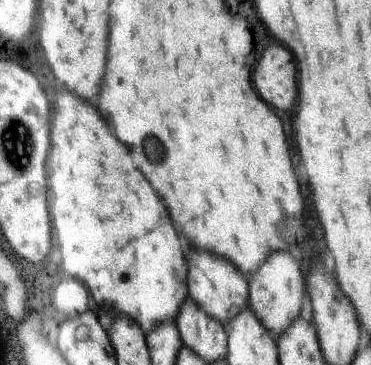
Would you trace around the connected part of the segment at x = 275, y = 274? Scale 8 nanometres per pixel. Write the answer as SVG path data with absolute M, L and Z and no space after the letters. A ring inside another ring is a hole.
M276 252L247 278L251 311L274 338L284 335L301 316L302 296L306 289L303 267L290 252Z

